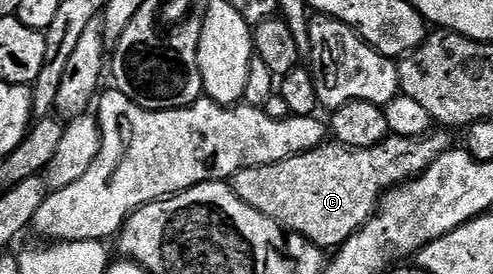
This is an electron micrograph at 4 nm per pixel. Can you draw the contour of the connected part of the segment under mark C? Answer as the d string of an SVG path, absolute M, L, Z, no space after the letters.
M430 132L423 138L384 138L371 148L351 148L341 146L335 140L326 141L324 146L316 146L306 154L296 154L287 160L279 160L266 166L248 166L237 171L231 179L233 191L251 208L263 212L271 220L275 220L286 231L301 234L308 242L322 248L336 248L343 245L359 227L365 225L373 214L385 193L394 186L416 178L424 172L440 154L451 149L451 142L445 134Z

